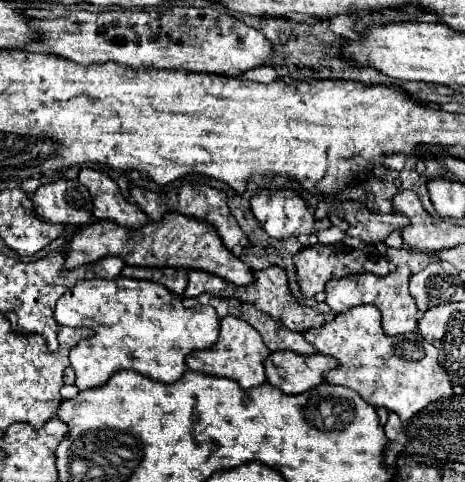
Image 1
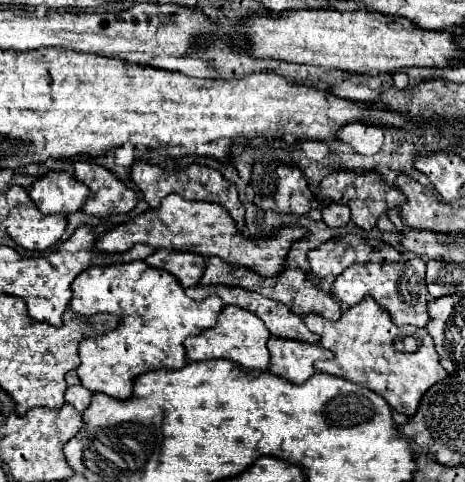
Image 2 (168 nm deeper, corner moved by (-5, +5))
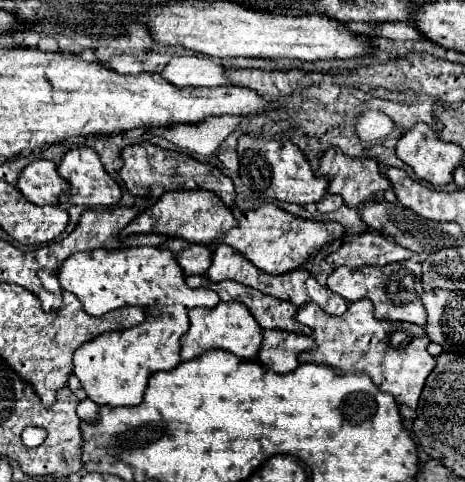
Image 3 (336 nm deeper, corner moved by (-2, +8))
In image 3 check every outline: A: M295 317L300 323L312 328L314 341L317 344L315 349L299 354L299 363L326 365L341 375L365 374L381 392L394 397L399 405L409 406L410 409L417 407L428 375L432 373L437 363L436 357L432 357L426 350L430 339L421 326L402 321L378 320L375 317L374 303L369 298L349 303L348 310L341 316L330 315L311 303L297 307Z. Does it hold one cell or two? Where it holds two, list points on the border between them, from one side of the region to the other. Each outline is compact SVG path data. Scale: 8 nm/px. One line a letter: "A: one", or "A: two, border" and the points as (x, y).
A: one

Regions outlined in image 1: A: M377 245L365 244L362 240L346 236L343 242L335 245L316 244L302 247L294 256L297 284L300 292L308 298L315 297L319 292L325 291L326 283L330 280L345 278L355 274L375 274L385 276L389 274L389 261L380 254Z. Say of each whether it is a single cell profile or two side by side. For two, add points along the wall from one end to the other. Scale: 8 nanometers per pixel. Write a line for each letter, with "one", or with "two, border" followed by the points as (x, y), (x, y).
A: one

